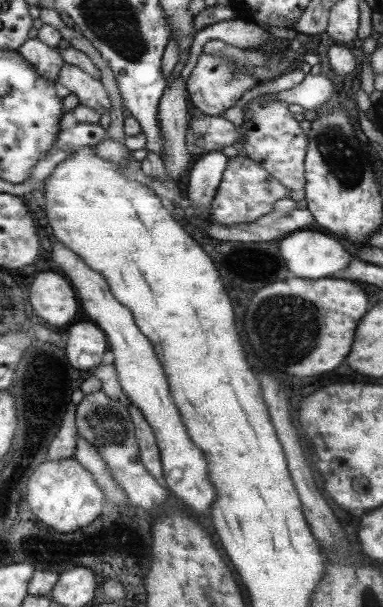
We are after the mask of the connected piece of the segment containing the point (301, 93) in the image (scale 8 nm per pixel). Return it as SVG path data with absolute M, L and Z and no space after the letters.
M307 74L301 84L297 84L290 90L270 94L264 101L272 102L274 99L286 101L288 104L300 104L306 110L316 110L320 112L320 107L324 102L329 102L334 94L334 84L328 76L322 74Z

